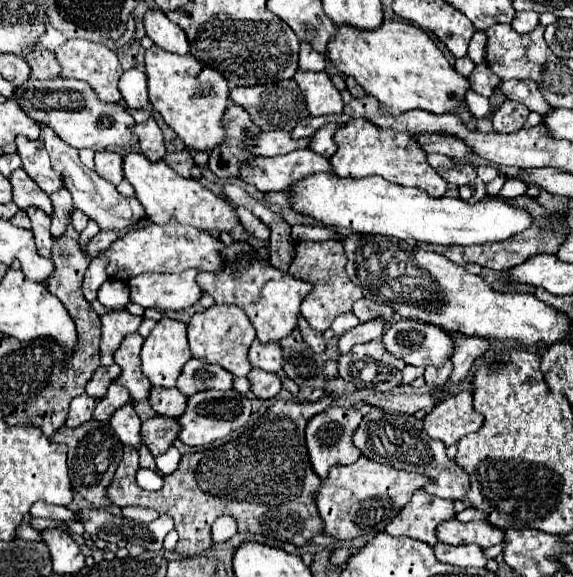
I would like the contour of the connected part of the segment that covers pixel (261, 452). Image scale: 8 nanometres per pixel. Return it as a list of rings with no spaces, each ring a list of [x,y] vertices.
[[[333,396],[317,402],[277,400],[265,416],[235,440],[213,450],[183,456],[179,468],[163,476],[165,484],[157,492],[145,492],[137,486],[135,472],[139,468],[139,454],[133,446],[125,446],[123,460],[107,488],[107,496],[121,508],[141,506],[171,516],[179,532],[175,552],[185,558],[197,556],[211,546],[211,526],[221,514],[235,516],[241,532],[249,530],[303,546],[323,532],[323,520],[315,506],[315,490],[319,490],[321,480],[311,468],[305,448],[305,424],[315,414],[327,410],[333,400]]]

